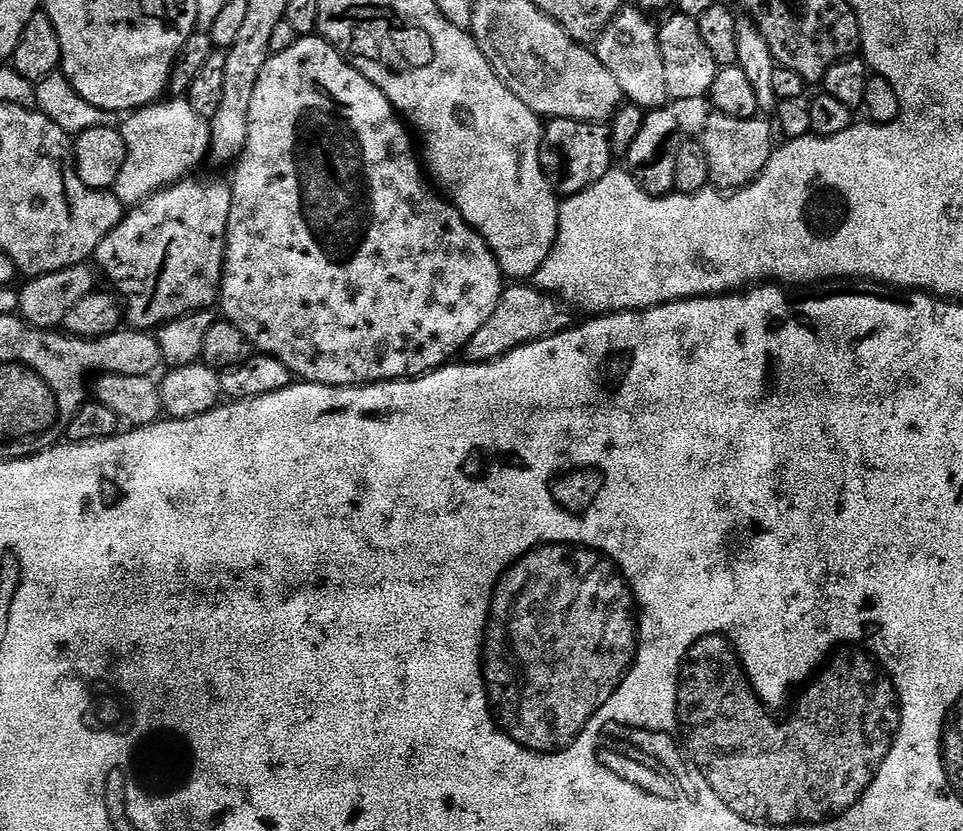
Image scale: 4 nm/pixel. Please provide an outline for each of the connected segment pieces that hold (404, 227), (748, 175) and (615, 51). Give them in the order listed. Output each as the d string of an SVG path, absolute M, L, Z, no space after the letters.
M302 36L281 52L273 52L269 55L266 66L262 66L262 74L258 74L258 82L254 86L254 98L250 98L250 114L248 115L248 137L244 152L240 159L235 161L236 173L230 179L232 189L232 201L230 202L230 222L228 223L228 237L224 243L224 277L220 283L220 298L218 308L224 311L223 319L227 323L238 326L242 334L251 342L257 353L278 358L292 372L293 377L310 384L325 384L331 388L355 388L361 384L381 384L384 380L415 380L417 376L425 376L428 372L435 372L436 369L444 367L453 359L456 351L467 349L470 338L486 326L486 322L496 312L498 302L502 298L506 287L506 277L501 272L496 255L488 249L487 242L466 221L462 214L451 204L439 191L434 190L433 185L426 179L425 169L422 167L421 157L412 149L412 140L408 137L409 129L405 121L401 119L391 102L374 86L374 82L366 79L354 66L350 66L344 58L344 53L328 43L323 36Z
M712 114L709 118L702 143L706 150L706 162L710 162L710 184L713 189L731 194L753 184L764 172L774 151L774 128L763 119L738 120L719 114Z
M625 7L614 19L612 25L595 41L596 56L618 81L621 97L629 104L643 110L655 110L669 103L666 90L666 70L662 66L662 50L658 39L658 28L639 7Z

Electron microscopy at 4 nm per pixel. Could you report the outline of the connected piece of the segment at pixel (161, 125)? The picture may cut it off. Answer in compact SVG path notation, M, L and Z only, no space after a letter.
M184 98L160 100L127 115L121 123L124 145L127 147L126 162L115 180L112 191L126 208L139 207L153 194L163 191L182 179L187 179L191 172L211 151L211 125L207 119L193 110L191 103Z

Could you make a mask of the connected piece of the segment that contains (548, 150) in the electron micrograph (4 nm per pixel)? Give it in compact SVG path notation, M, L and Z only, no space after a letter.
M549 119L543 125L540 133L540 169L548 180L552 191L557 197L567 198L576 196L579 192L594 186L607 172L613 171L613 148L610 143L610 132L604 124L590 124L583 120L554 120Z

